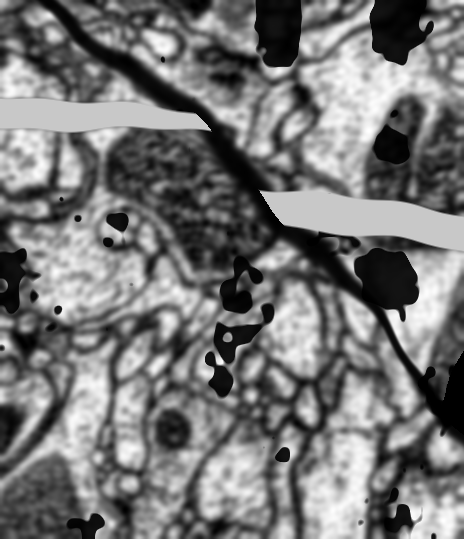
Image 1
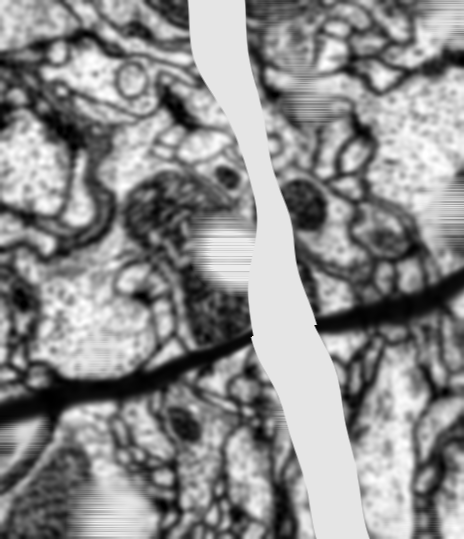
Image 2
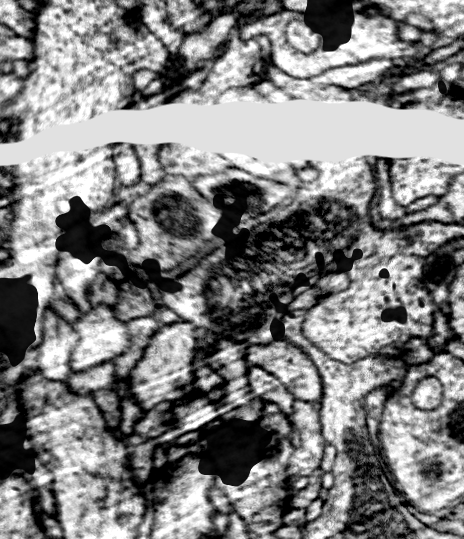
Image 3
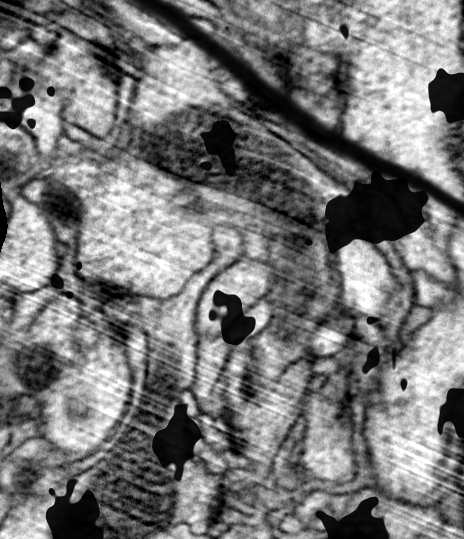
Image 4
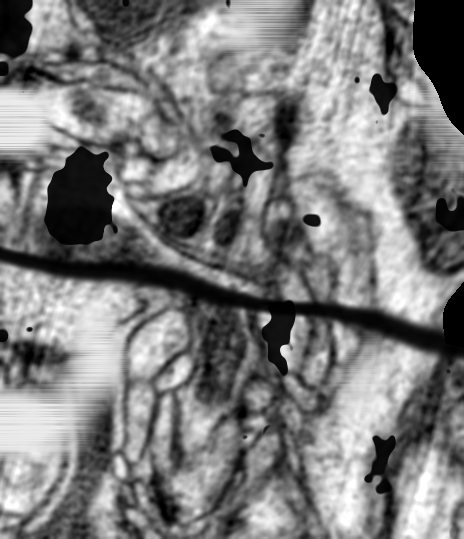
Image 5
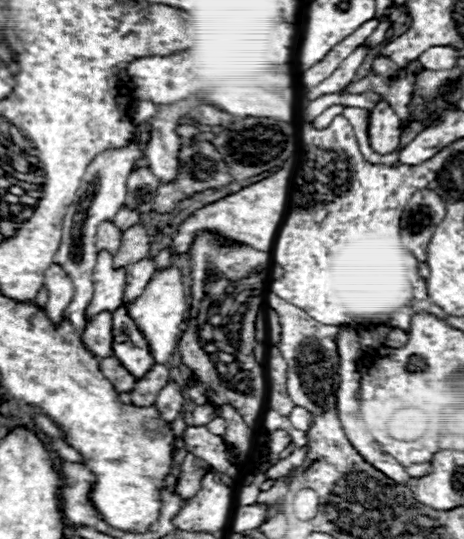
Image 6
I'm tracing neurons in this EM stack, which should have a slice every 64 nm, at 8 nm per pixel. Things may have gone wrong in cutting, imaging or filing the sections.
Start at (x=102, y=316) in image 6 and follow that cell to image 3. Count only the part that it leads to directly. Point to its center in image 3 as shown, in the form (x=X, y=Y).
(x=96, y=379)

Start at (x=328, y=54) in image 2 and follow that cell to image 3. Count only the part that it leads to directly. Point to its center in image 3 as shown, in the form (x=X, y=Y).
(x=154, y=14)

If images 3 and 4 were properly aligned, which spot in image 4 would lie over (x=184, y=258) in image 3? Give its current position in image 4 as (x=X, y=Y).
(x=327, y=165)

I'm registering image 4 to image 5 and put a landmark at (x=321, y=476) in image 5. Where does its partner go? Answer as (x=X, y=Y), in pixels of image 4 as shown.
(x=386, y=426)

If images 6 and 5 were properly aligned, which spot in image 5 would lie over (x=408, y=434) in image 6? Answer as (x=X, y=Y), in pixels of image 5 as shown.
(x=20, y=482)

